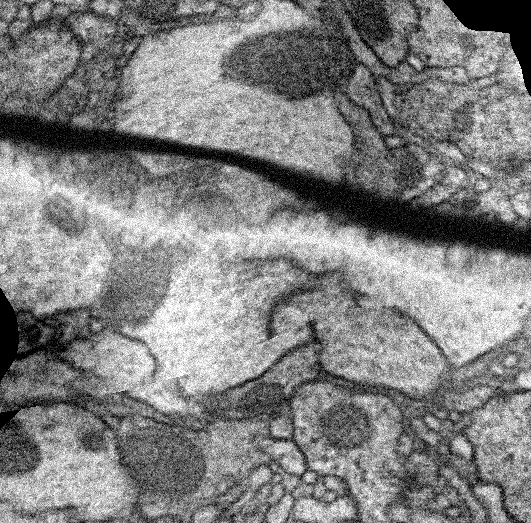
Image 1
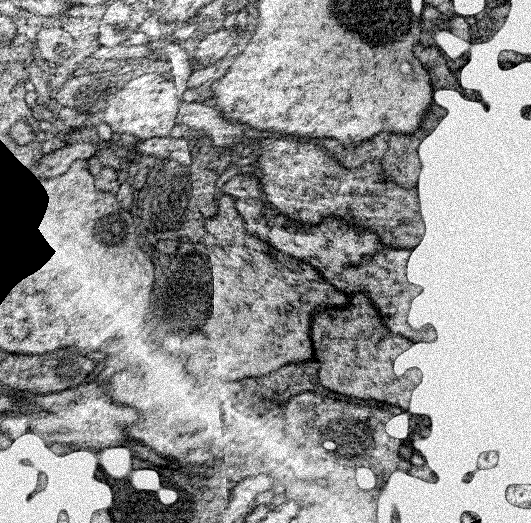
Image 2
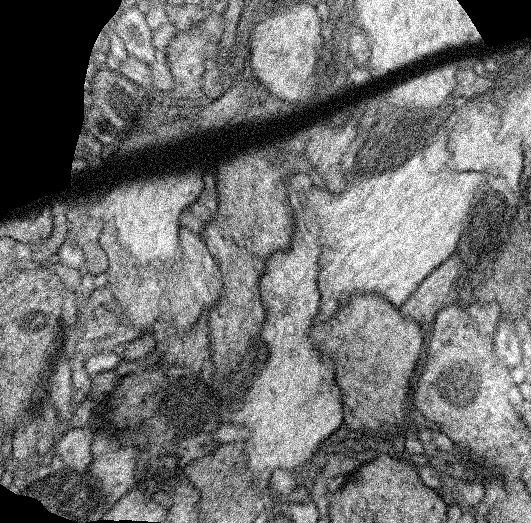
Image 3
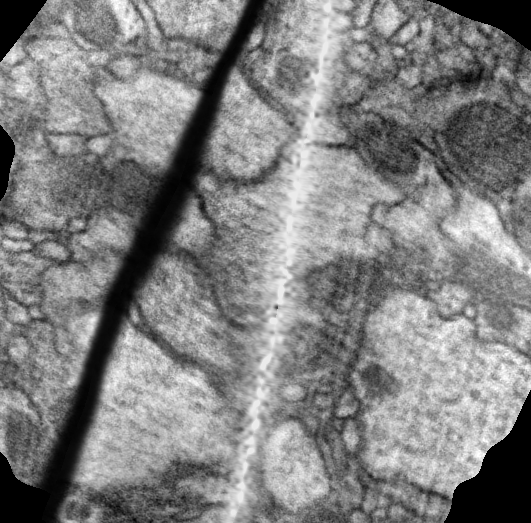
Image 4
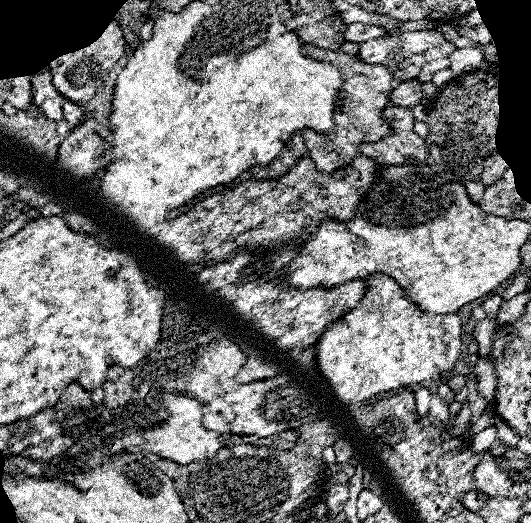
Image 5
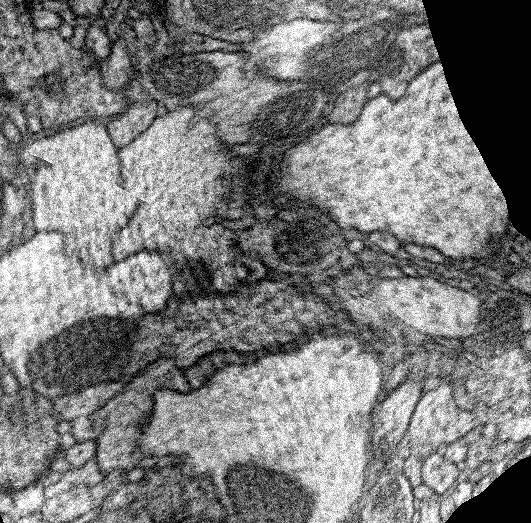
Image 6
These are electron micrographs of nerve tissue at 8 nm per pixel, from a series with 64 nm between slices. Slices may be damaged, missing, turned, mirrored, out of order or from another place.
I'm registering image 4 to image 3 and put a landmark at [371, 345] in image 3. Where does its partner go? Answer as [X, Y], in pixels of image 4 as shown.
[237, 134]

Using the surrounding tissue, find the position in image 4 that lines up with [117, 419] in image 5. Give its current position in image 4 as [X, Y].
[475, 284]

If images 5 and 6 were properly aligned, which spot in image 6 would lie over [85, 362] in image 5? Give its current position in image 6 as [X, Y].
[381, 120]

